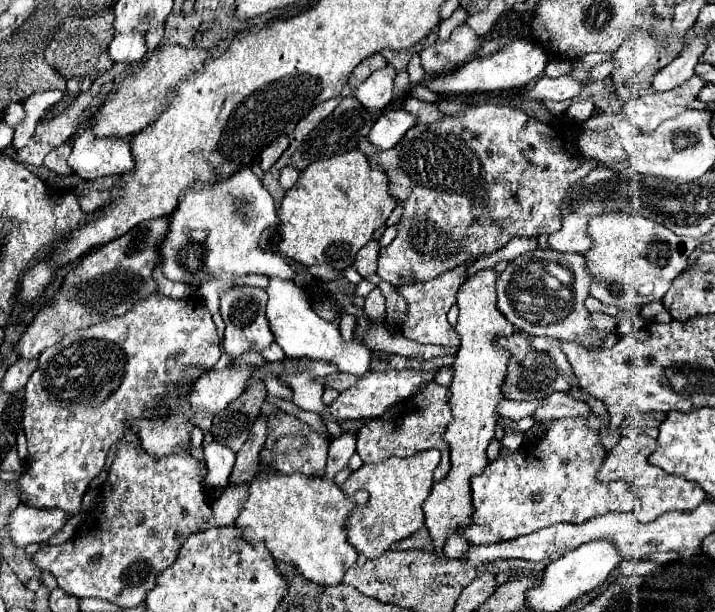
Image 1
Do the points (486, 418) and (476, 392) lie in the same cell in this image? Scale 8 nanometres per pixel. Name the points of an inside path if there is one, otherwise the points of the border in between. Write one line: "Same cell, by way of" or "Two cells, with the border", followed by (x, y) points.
Same cell, by way of (484, 408)

